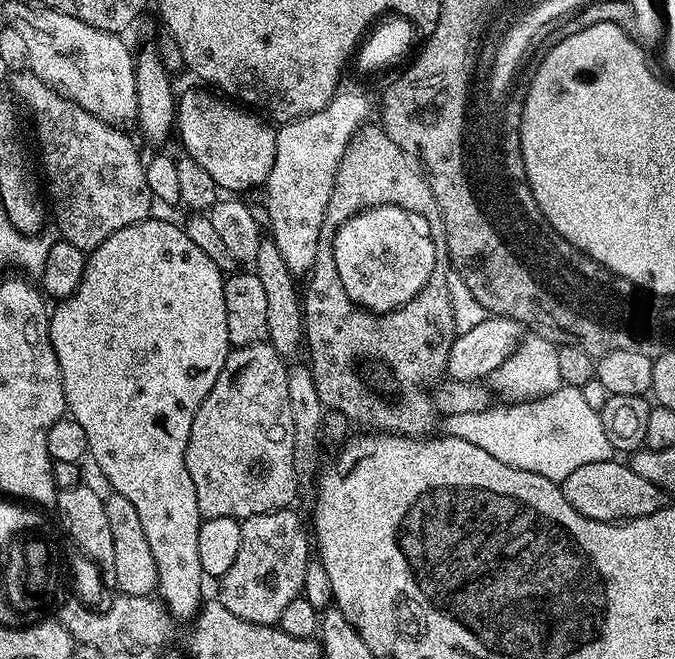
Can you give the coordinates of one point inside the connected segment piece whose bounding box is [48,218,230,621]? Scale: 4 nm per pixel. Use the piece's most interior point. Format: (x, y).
(141, 342)

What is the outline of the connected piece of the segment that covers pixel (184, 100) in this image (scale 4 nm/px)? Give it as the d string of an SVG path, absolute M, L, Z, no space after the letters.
M200 88L193 92L181 91L178 96L175 131L178 136L180 132L180 140L184 143L185 150L204 171L201 173L207 179L213 180L217 188L225 193L244 194L240 192L247 188L259 189L274 166L277 129L261 119L255 111L237 106L231 99L215 91Z

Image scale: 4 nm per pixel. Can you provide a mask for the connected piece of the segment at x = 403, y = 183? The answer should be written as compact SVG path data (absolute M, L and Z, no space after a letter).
M372 127L361 128L344 151L338 174L334 178L333 193L326 206L319 248L327 250L328 243L334 242L336 232L351 216L357 216L368 208L398 206L426 218L437 249L446 249L446 226L441 221L440 212L436 212L436 204L432 204L432 196L428 196L428 188L424 188L424 184L419 181L418 166L411 164L411 161L409 164L409 153L392 142L382 127Z

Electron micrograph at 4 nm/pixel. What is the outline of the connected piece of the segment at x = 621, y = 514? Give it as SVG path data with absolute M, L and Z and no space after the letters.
M619 459L589 462L579 466L560 484L562 494L578 514L595 520L609 522L623 522L633 520L639 516L648 516L656 511L657 501L648 500L650 486L642 474L634 474L634 470L627 464L619 464Z

